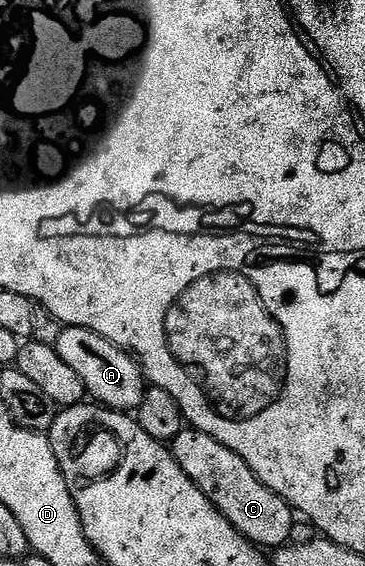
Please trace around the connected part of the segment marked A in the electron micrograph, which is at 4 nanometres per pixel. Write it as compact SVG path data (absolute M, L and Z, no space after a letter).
M65 327L56 344L59 357L79 373L86 392L94 395L100 406L114 411L132 412L145 400L147 380L137 362L128 351L116 347L111 341L99 337L82 327Z

